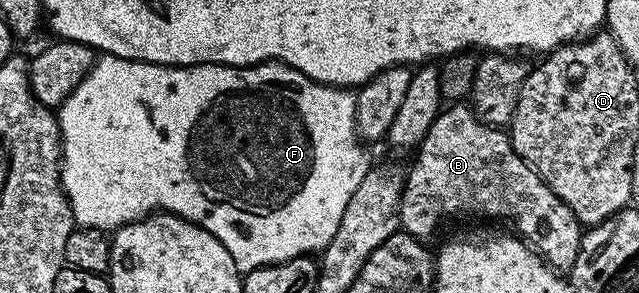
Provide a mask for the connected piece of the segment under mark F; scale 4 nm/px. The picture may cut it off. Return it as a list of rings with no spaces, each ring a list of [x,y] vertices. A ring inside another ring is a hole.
[[[105,55],[88,69],[83,82],[60,105],[58,119],[62,141],[60,186],[72,208],[73,221],[79,227],[115,230],[163,210],[214,234],[214,238],[226,246],[234,258],[236,269],[242,274],[267,264],[281,264],[296,256],[316,254],[327,248],[342,221],[350,196],[370,169],[368,156],[364,153],[365,145],[358,139],[356,130],[355,95],[346,88],[319,84],[278,60],[266,60],[251,68],[235,68],[229,64],[151,64],[141,60],[117,60],[114,56]]]

